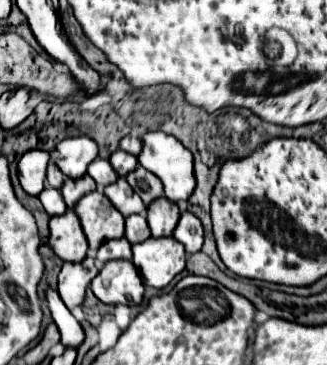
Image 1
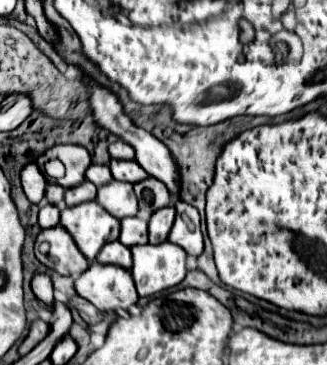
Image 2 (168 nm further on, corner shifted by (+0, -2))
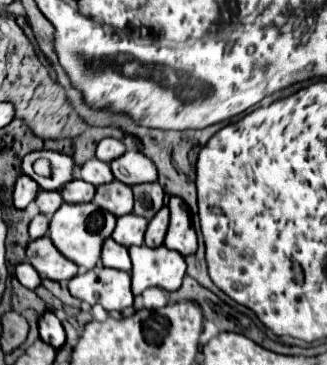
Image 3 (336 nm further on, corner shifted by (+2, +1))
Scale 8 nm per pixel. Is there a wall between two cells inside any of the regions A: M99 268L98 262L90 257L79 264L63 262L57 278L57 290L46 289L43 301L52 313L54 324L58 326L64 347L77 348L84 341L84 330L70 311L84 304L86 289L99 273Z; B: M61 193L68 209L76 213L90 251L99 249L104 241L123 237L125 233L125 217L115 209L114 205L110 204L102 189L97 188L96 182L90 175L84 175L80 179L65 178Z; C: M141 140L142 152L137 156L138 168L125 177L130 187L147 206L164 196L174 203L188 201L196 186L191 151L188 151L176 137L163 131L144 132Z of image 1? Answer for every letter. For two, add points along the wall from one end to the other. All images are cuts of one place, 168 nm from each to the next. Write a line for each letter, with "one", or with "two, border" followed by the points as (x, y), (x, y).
A: two, border (57, 290), (57, 295), (69, 311)
B: two, border (97, 189), (87, 192), (72, 207), (73, 209)
C: two, border (139, 165), (150, 171), (158, 179), (162, 184), (162, 192), (165, 195)

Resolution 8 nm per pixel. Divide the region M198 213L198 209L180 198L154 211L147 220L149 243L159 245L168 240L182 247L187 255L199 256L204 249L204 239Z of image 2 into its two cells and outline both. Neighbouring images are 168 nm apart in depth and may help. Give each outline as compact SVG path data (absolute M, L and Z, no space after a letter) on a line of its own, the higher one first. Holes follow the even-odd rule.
M173 200L176 216L168 241L182 247L187 255L199 256L204 249L204 239L201 230L201 218L198 209L180 200Z
M173 204L162 207L152 213L148 222L149 243L159 245L167 241L175 221L176 211Z

